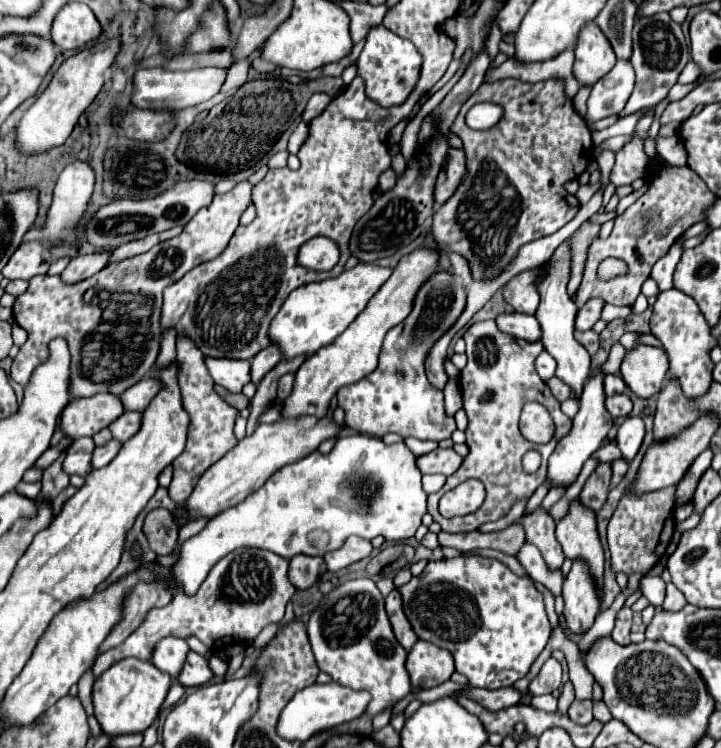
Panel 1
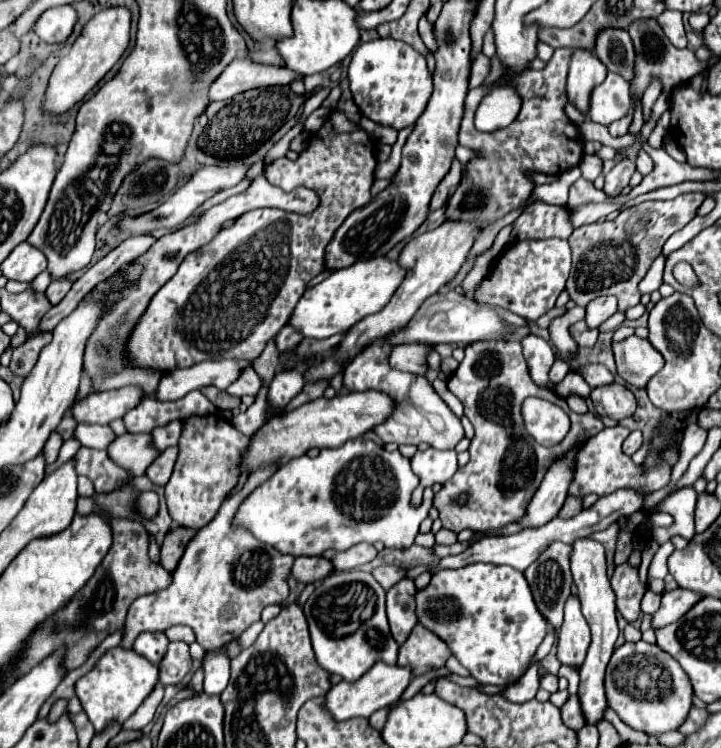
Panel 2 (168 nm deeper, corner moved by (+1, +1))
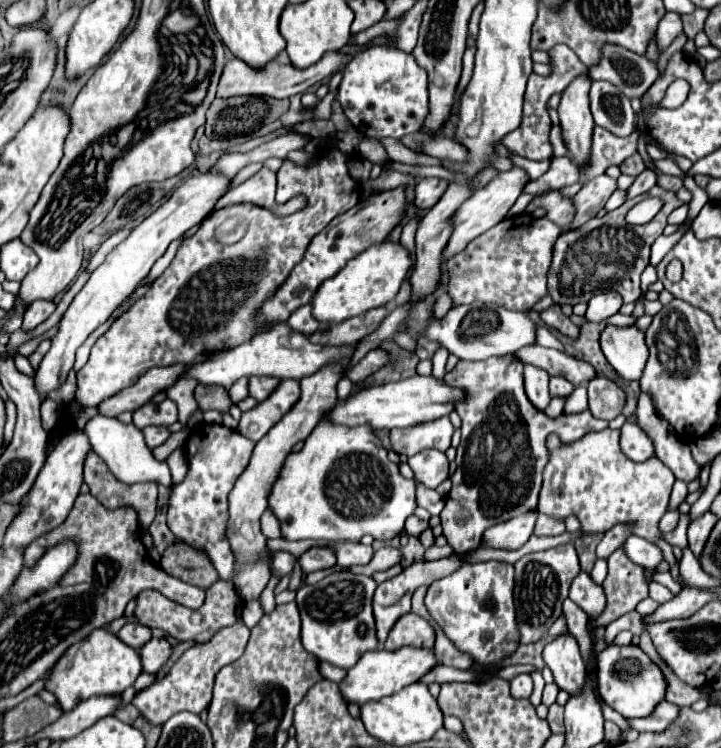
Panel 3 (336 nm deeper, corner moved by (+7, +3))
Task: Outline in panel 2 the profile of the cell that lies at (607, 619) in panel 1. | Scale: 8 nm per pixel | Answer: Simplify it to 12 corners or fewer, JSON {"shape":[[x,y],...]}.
{"shape":[[562,666],[558,674],[568,678],[568,692],[578,692],[578,670]]}

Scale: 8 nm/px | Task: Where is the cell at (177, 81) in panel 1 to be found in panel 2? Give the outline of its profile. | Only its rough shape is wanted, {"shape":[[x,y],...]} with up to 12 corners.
{"shape":[[236,58],[210,84],[210,100],[290,84],[288,68]]}

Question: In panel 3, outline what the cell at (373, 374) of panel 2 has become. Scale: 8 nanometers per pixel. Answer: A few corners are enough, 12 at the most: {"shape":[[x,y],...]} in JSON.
{"shape":[[434,424],[390,432],[398,454],[414,456],[426,448],[446,452],[452,424]]}

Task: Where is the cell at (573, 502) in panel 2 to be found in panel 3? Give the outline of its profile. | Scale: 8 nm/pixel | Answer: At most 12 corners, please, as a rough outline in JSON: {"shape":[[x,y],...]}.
{"shape":[[538,516],[536,536],[558,536],[564,534],[564,524]]}

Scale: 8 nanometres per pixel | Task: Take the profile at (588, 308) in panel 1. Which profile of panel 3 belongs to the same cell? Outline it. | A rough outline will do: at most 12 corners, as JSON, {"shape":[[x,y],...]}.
{"shape":[[602,292],[588,302],[586,320],[618,314],[622,296]]}

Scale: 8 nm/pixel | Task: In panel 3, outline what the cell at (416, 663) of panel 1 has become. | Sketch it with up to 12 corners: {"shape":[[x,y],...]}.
{"shape":[[414,612],[400,616],[384,642],[432,648],[434,628]]}

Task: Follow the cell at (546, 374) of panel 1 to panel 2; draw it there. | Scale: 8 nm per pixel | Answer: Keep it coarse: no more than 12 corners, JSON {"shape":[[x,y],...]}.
{"shape":[[564,360],[552,364],[548,376],[552,382],[564,380],[570,366]]}

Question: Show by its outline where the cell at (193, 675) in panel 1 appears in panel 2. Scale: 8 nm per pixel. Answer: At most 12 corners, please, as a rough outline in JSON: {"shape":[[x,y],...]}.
{"shape":[[170,642],[160,684],[178,684],[192,670],[188,644]]}

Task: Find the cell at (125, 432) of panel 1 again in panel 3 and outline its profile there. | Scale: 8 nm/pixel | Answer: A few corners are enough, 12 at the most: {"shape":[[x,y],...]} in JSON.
{"shape":[[170,398],[134,412],[134,426],[170,426],[178,408]]}

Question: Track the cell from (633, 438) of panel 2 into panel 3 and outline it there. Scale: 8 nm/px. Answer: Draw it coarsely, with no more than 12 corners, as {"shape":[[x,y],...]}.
{"shape":[[636,422],[622,426],[620,446],[632,462],[654,456],[650,436]]}

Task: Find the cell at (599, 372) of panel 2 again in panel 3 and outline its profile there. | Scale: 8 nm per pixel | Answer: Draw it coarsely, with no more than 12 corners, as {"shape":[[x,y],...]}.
{"shape":[[542,346],[522,348],[514,358],[564,376],[574,386],[596,376],[588,362]]}

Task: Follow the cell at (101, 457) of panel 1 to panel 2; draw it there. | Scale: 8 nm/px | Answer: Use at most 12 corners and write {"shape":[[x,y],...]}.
{"shape":[[150,434],[118,436],[106,450],[118,466],[144,476],[158,452]]}

